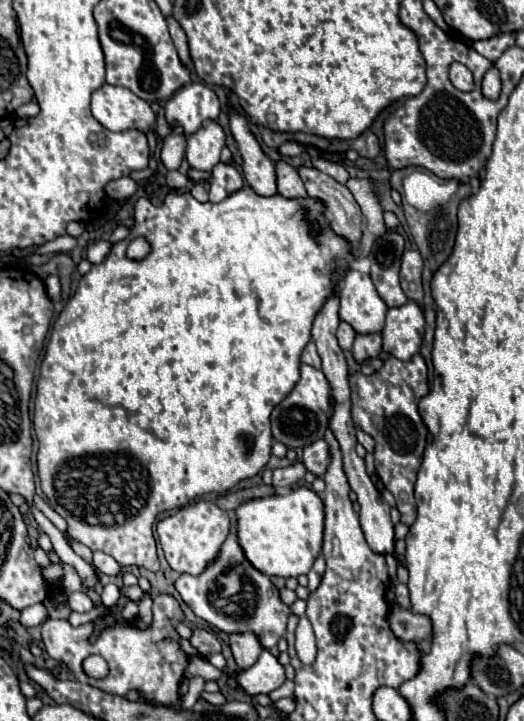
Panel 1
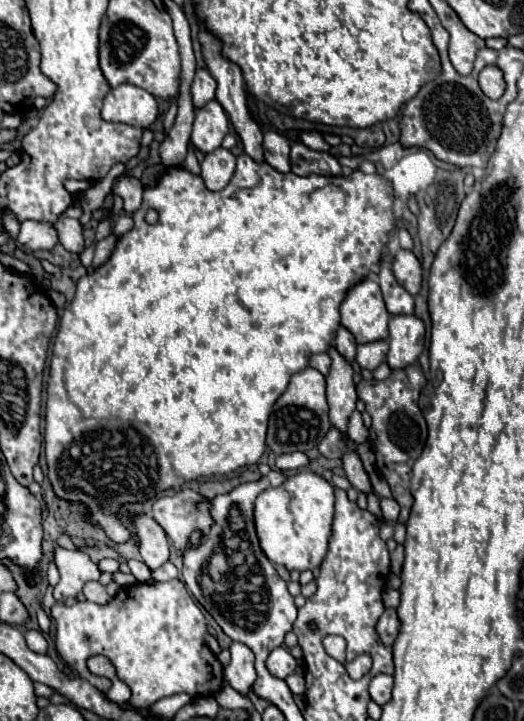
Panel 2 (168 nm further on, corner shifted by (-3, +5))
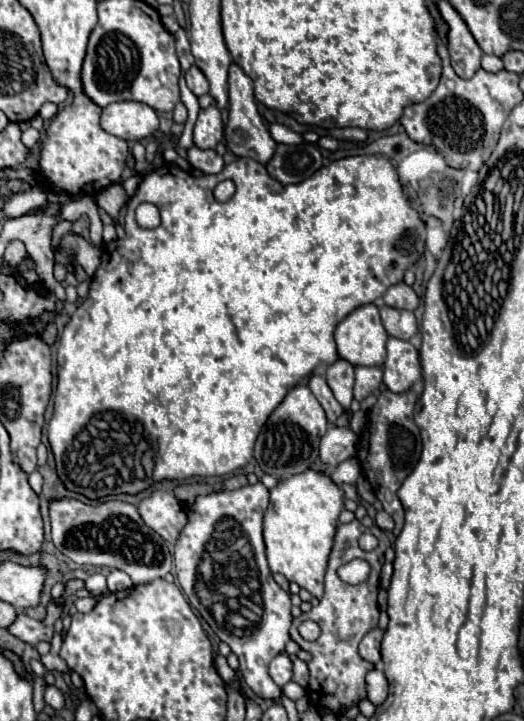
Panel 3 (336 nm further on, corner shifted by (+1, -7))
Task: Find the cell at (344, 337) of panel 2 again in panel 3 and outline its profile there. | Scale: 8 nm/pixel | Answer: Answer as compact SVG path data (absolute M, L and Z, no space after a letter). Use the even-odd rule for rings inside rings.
M336 360L326 370L326 382L330 390L334 392L334 398L342 404L342 408L350 414L350 402L352 402L352 386L354 386L354 366L346 360Z

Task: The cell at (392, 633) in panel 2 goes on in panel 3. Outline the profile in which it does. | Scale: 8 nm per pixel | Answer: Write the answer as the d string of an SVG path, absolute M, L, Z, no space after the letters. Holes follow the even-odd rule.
M374 628L374 630L370 630L362 638L362 642L360 642L360 656L364 660L368 660L372 664L378 664L378 660L380 660L380 654L378 654L378 638L382 640L382 636L384 636L384 632L380 628Z

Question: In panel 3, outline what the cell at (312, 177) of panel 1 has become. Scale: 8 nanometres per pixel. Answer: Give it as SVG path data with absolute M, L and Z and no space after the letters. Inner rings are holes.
M302 142L298 146L278 144L274 156L266 164L266 172L280 184L298 184L300 180L312 176L322 166L322 156L316 144ZM298 152L304 152L298 160Z

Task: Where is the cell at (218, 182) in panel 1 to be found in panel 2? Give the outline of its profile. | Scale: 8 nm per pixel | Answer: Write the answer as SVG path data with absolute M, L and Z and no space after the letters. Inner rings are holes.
M216 148L214 152L206 154L202 162L202 180L210 190L218 192L226 188L226 184L230 182L230 176L234 176L234 168L236 168L234 154L230 150Z

